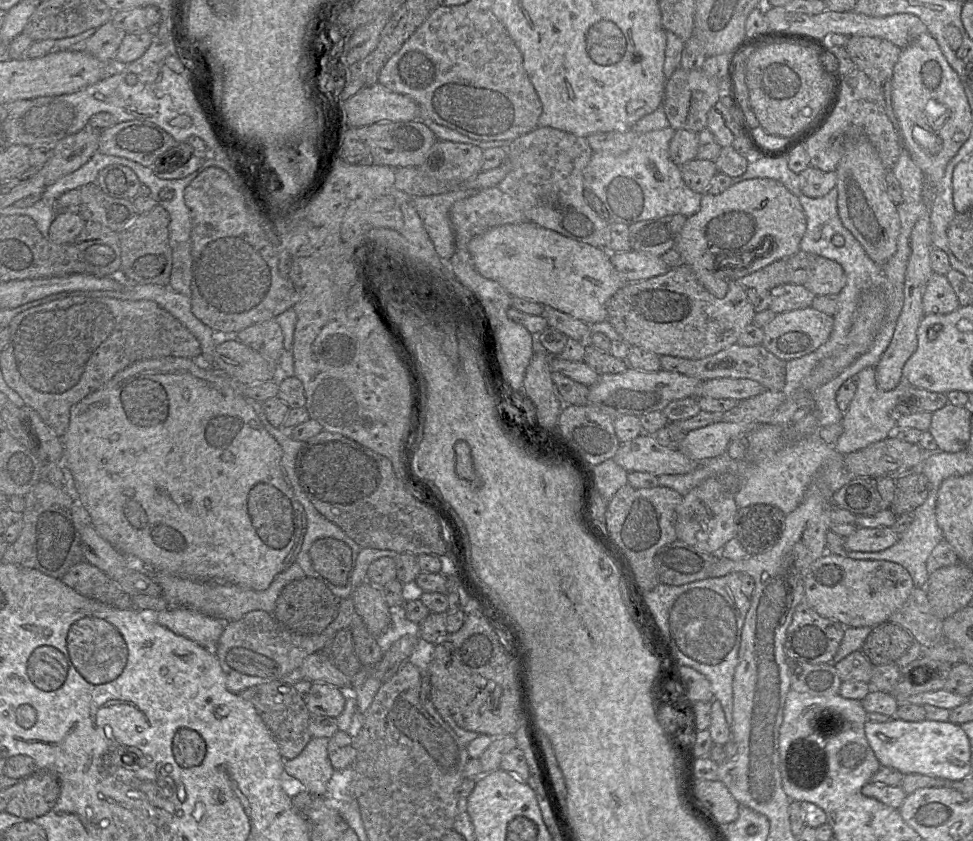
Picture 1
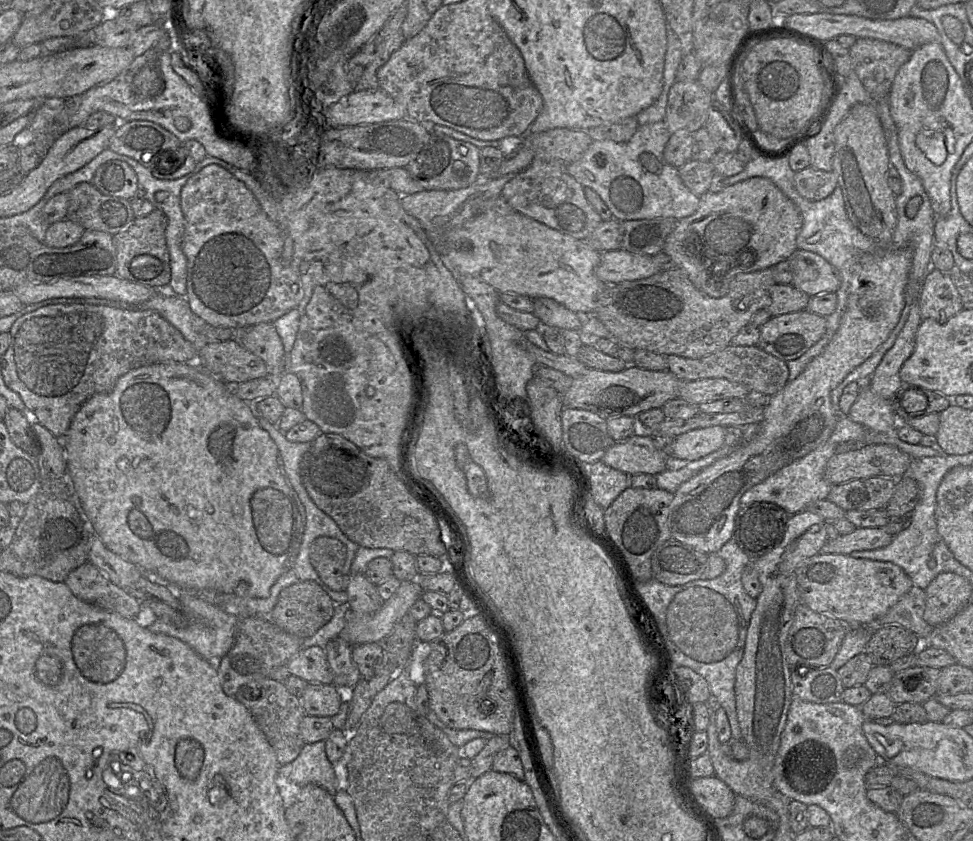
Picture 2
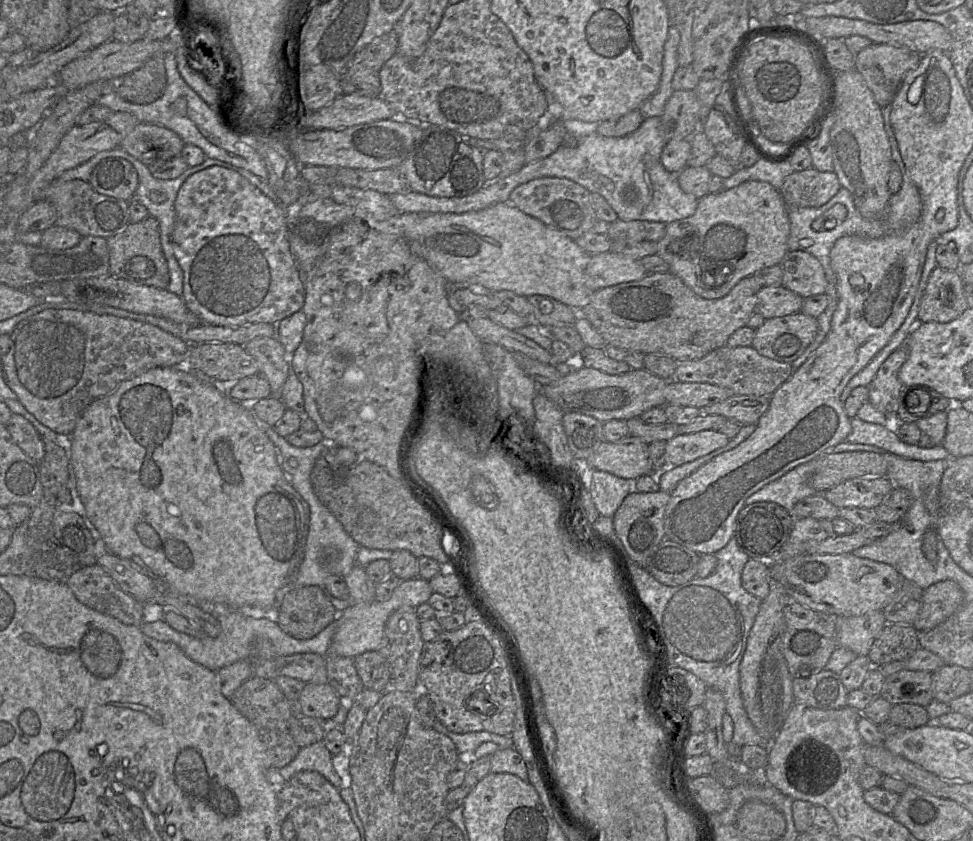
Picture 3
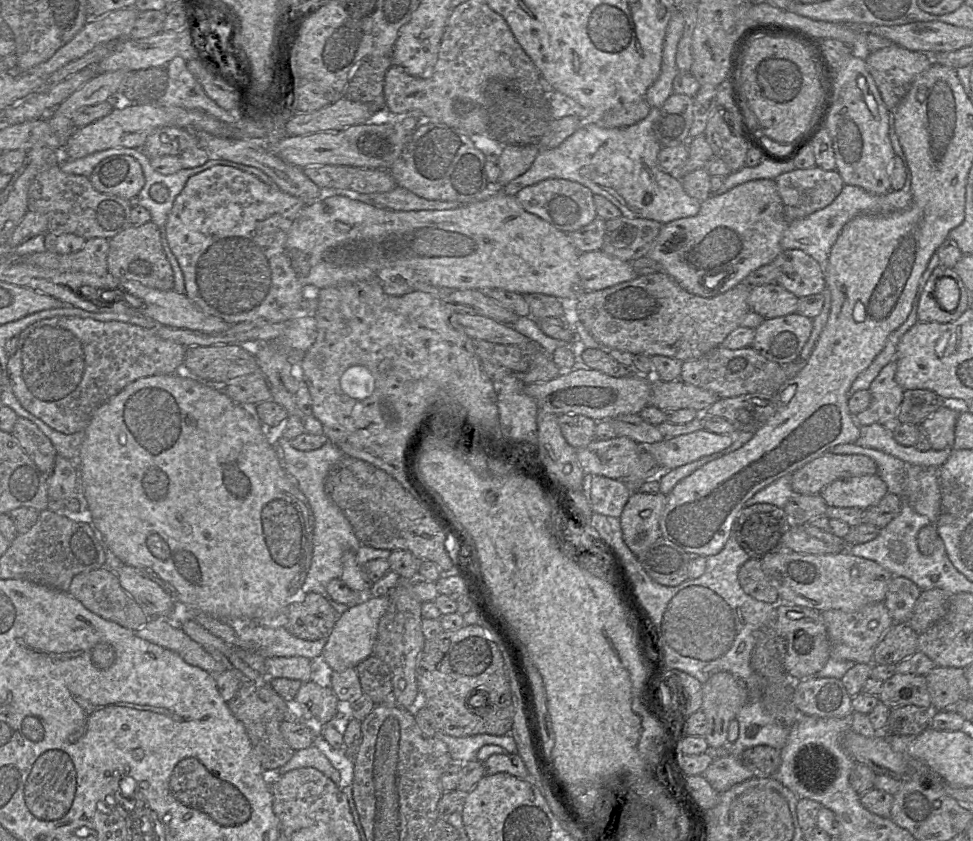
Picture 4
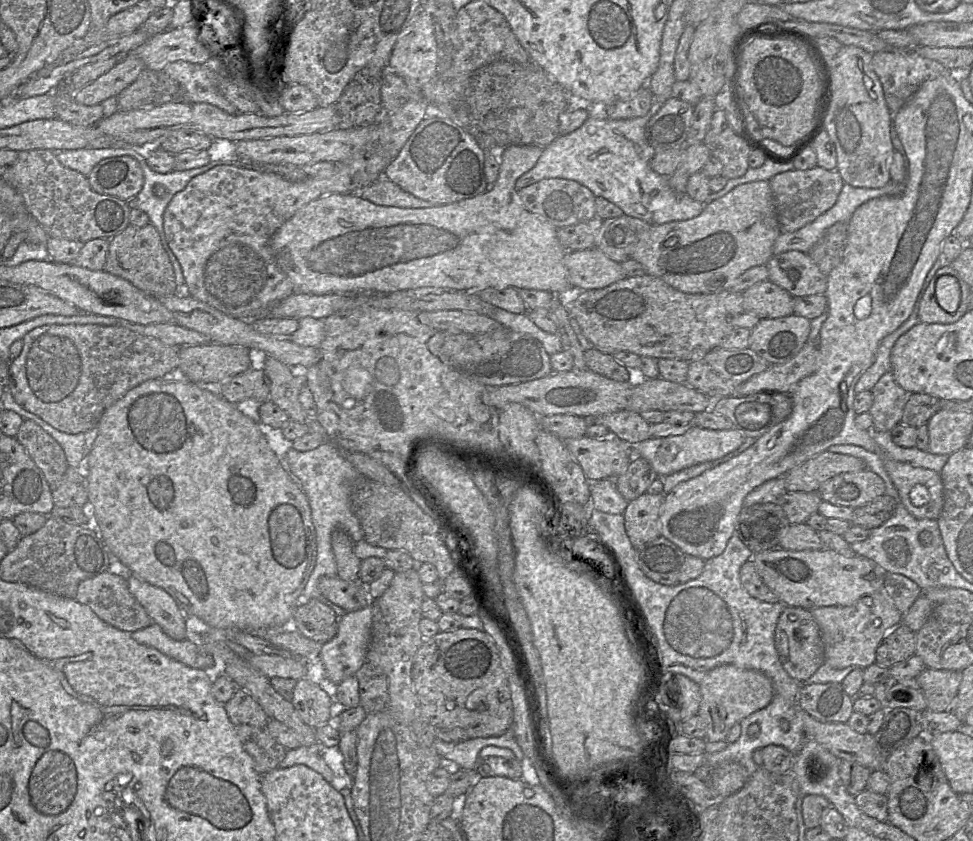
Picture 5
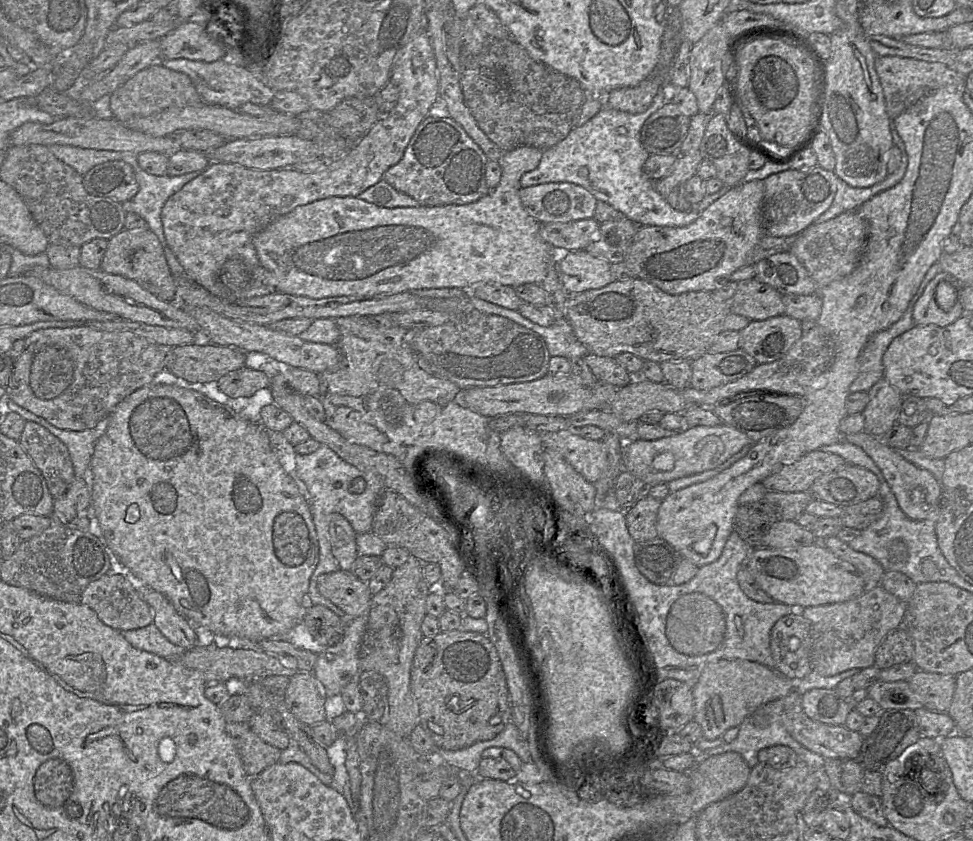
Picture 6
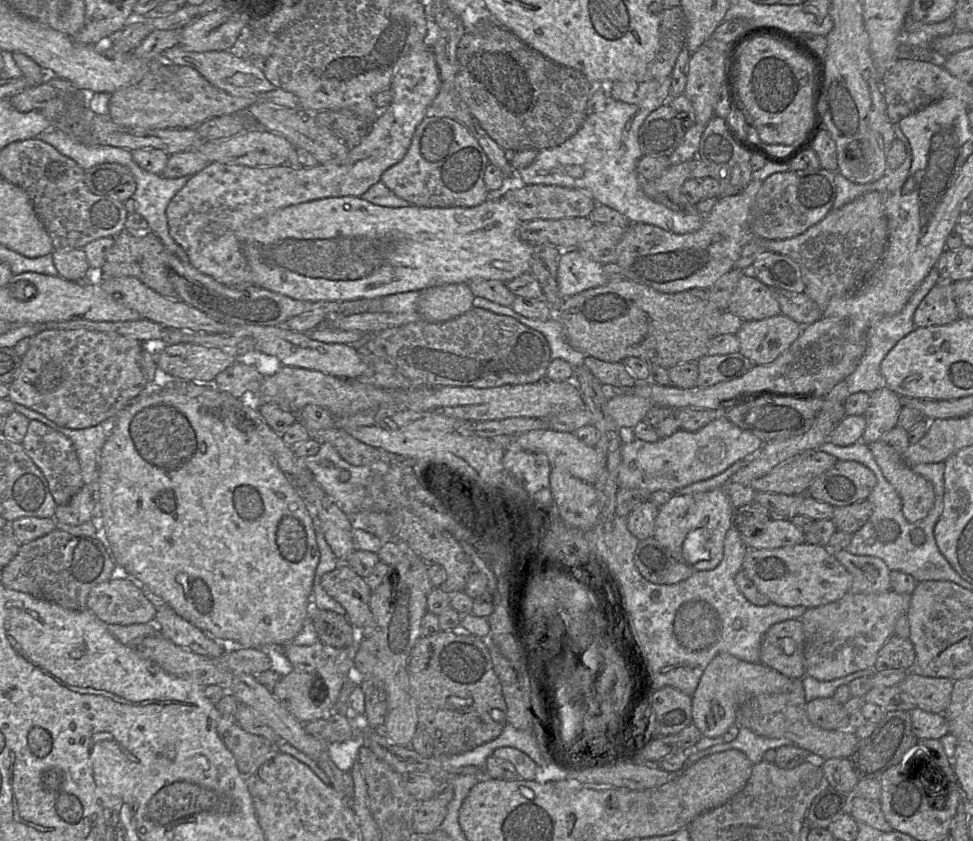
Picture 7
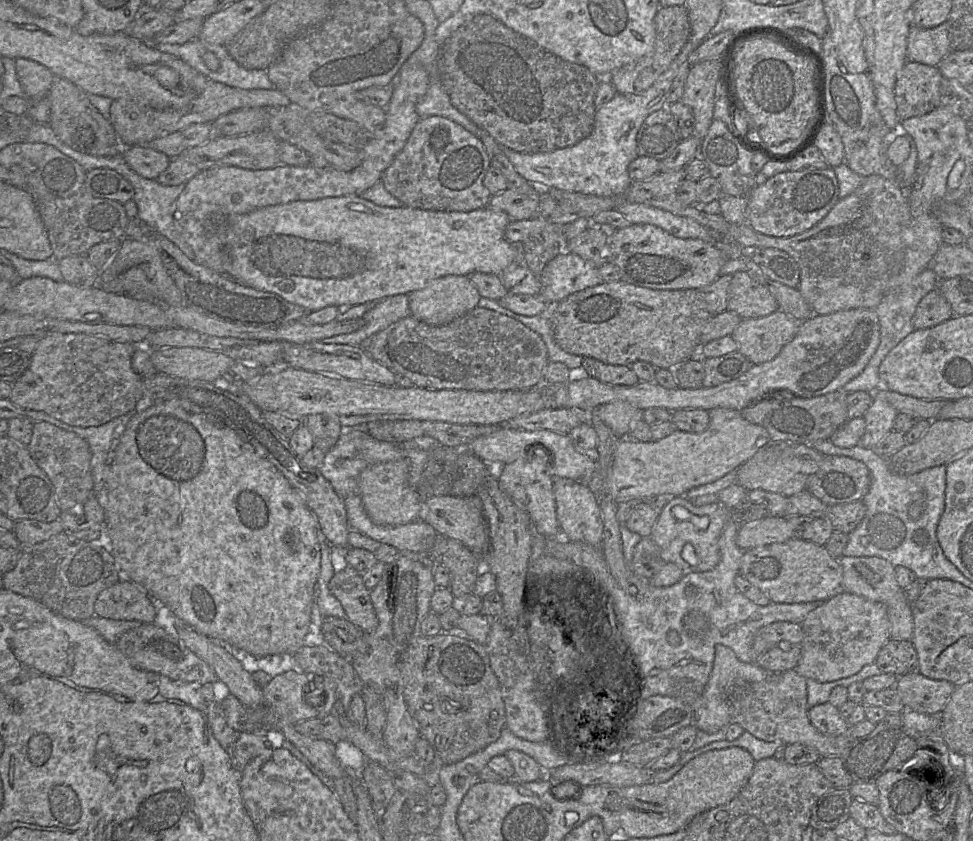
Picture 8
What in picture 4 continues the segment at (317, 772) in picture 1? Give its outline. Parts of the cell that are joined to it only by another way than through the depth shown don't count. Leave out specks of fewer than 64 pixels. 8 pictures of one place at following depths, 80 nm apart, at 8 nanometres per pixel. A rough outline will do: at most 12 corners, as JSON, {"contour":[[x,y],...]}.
{"contour":[[314,744],[295,751],[278,775],[312,767],[337,786],[339,772]]}

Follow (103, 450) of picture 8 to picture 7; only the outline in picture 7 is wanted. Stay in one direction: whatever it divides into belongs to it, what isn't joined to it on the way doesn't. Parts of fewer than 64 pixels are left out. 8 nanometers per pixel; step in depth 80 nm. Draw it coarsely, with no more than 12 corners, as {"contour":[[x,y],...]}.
{"contour":[[22,405],[14,409],[69,438],[84,484],[98,482],[101,450],[115,417],[89,428],[58,426]]}

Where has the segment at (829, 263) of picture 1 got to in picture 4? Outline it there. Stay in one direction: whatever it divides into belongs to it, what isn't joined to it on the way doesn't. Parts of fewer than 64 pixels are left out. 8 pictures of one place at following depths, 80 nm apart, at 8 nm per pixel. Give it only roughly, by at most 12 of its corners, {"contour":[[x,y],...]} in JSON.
{"contour":[[783,250],[771,264],[777,283],[798,298],[827,287],[819,263]]}

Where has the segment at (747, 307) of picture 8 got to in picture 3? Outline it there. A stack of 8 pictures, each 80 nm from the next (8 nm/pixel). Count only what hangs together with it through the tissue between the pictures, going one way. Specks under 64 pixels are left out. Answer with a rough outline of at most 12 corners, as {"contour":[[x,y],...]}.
{"contour":[[764,286],[757,311],[765,319],[801,312],[804,299],[784,286]]}

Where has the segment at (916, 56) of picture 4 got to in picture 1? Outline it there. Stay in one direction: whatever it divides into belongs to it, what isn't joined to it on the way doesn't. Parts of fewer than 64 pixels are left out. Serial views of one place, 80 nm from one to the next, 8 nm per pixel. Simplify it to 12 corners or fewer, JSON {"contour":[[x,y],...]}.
{"contour":[[850,36],[854,67],[877,84],[892,78],[902,49],[878,37]]}

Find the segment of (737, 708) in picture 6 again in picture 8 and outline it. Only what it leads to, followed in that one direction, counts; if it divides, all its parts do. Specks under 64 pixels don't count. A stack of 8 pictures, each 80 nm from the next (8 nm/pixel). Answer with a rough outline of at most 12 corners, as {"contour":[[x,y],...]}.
{"contour":[[718,644],[713,669],[693,706],[694,725],[716,733],[731,723],[737,684],[771,672]]}

